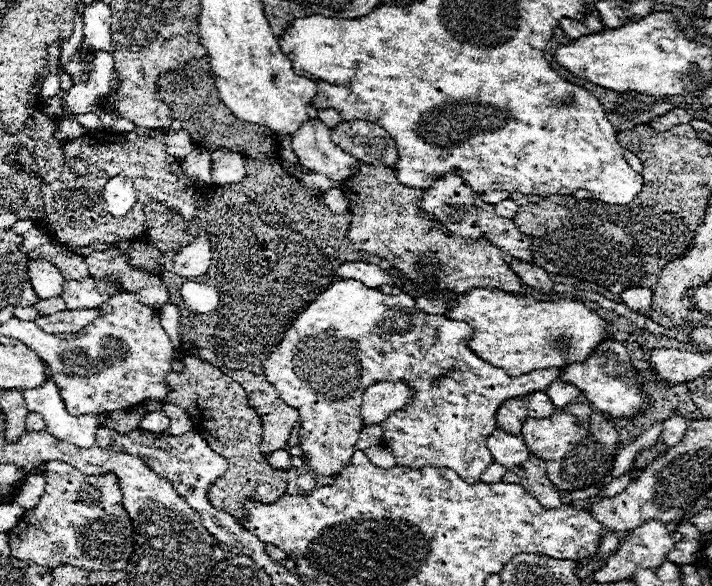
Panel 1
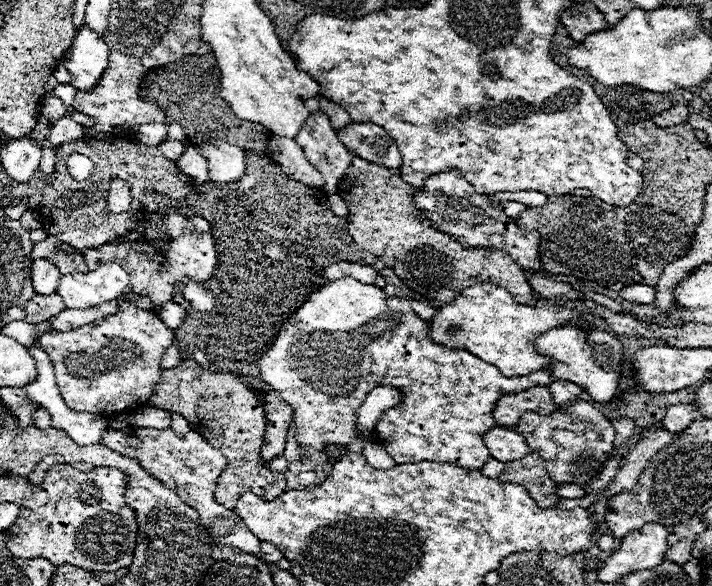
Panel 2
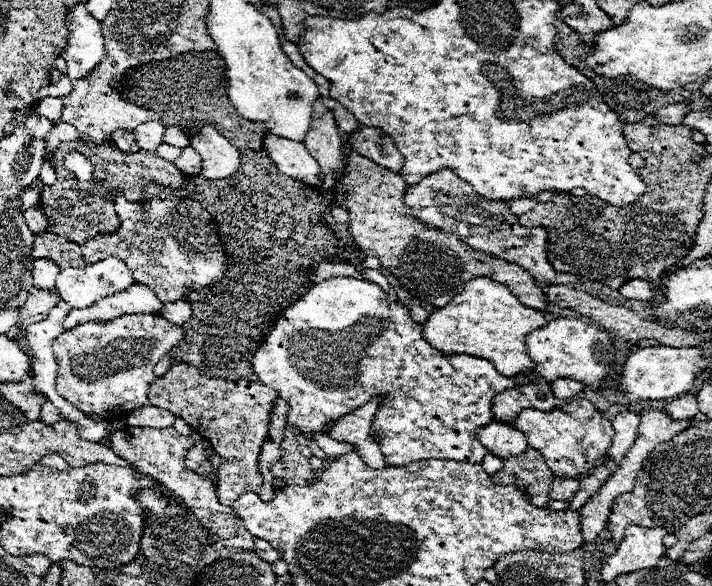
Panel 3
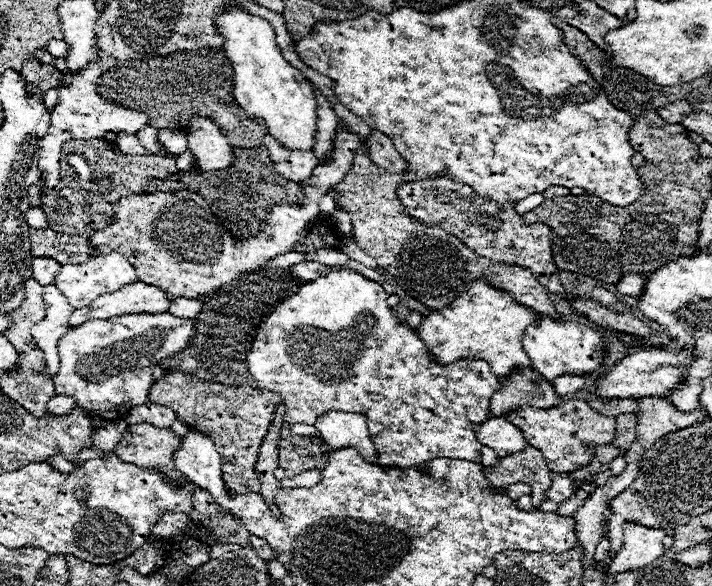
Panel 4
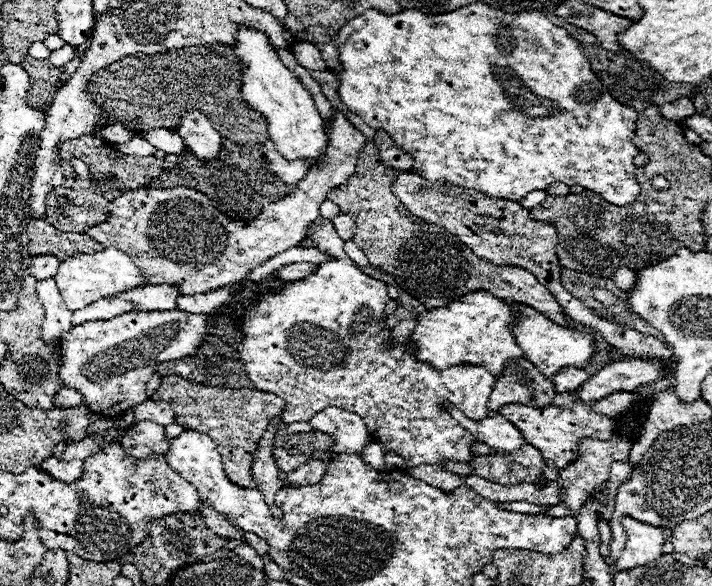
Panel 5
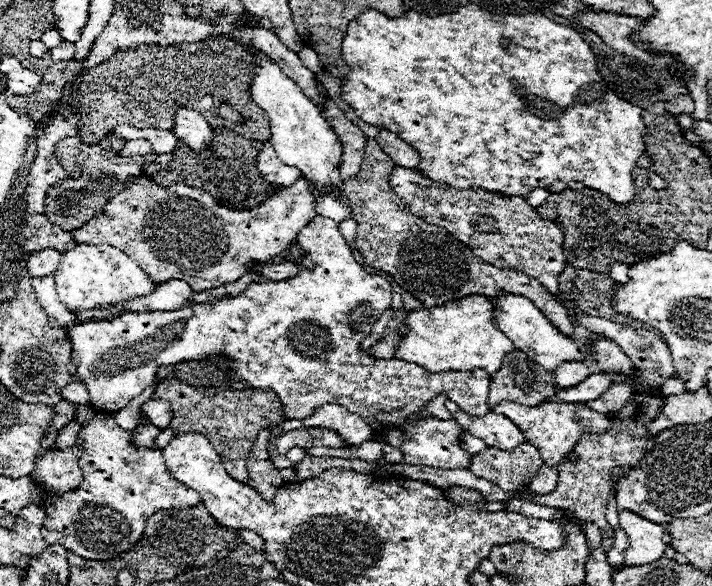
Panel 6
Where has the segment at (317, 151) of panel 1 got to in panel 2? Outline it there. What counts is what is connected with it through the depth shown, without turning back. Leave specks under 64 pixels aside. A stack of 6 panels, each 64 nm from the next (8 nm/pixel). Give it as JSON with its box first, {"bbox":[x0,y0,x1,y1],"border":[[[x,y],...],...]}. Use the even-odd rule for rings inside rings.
{"bbox":[294,114,352,192],"border":[[[312,114],[294,140],[300,144],[306,160],[324,176],[326,192],[334,192],[352,164],[352,154],[338,140],[328,116]]]}

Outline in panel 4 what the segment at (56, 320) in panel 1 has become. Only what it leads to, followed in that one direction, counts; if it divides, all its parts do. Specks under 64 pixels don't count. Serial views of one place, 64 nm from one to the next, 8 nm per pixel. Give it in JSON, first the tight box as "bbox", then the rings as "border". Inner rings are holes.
{"bbox":[68,282,170,326],"border":[[[136,282],[136,284],[128,284],[118,292],[112,294],[104,294],[100,298],[96,298],[90,306],[74,310],[68,326],[80,326],[88,320],[98,320],[98,318],[114,318],[114,316],[122,316],[122,314],[140,314],[140,312],[166,312],[170,306],[170,300],[166,298],[166,294],[150,284],[144,282]]]}

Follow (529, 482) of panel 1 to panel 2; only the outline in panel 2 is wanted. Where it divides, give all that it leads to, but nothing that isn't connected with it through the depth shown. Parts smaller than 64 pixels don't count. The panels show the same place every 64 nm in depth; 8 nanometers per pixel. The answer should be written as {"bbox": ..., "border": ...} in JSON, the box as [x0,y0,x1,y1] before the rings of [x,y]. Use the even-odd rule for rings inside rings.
{"bbox":[498,452,560,508],"border":[[[530,452],[522,460],[508,462],[498,480],[522,484],[540,508],[556,508],[558,506],[560,498],[556,494],[556,484],[548,476],[544,460],[540,460],[540,456],[536,456],[536,452]]]}

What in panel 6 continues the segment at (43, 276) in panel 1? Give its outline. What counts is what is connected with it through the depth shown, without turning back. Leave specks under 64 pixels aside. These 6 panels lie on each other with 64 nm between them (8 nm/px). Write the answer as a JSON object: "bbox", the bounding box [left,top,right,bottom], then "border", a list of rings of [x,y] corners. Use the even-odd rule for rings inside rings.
{"bbox":[28,248,60,276],"border":[[[46,248],[40,252],[32,252],[28,256],[28,274],[30,276],[52,276],[58,268],[60,262],[60,252]]]}

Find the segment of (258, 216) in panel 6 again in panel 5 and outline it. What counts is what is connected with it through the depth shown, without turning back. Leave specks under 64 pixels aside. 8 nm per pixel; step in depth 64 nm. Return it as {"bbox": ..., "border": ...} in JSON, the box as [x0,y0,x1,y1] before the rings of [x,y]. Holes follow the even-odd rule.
{"bbox":[86,112,366,295],"border":[[[336,112],[330,128],[330,146],[320,164],[316,164],[296,188],[288,188],[280,200],[272,200],[256,220],[232,220],[232,216],[224,216],[204,192],[186,186],[162,190],[138,188],[128,190],[110,202],[108,220],[90,228],[86,234],[104,246],[114,246],[126,252],[140,272],[144,272],[148,284],[178,285],[182,295],[204,294],[232,286],[242,282],[256,266],[288,248],[314,246],[312,240],[306,238],[306,230],[316,218],[320,218],[320,202],[326,194],[352,176],[358,152],[364,144],[366,136]]]}

